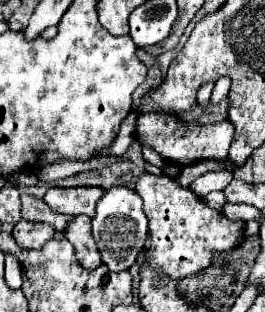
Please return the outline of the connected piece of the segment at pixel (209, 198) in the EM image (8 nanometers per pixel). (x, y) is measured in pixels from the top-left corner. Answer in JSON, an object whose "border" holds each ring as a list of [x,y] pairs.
{"border":[[[213,191],[213,193],[209,193],[209,195],[203,197],[203,203],[205,203],[207,207],[211,207],[211,209],[221,211],[223,205],[225,205],[225,197],[223,197],[221,191]]]}

